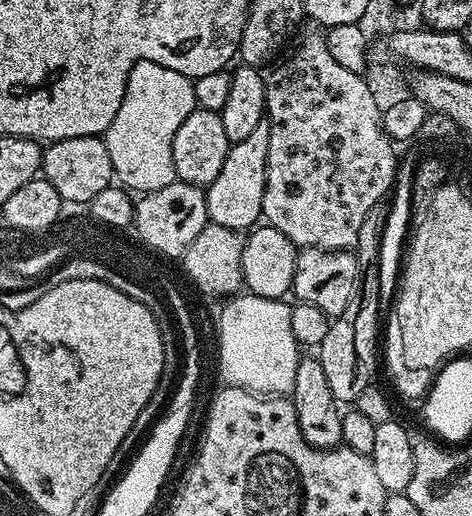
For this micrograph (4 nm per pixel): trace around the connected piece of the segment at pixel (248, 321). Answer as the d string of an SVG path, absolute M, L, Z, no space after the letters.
M246 291L234 295L225 302L218 317L218 373L227 386L247 389L250 393L285 397L293 394L296 383L296 367L300 360L300 346L292 335L291 306L276 297L257 297Z

